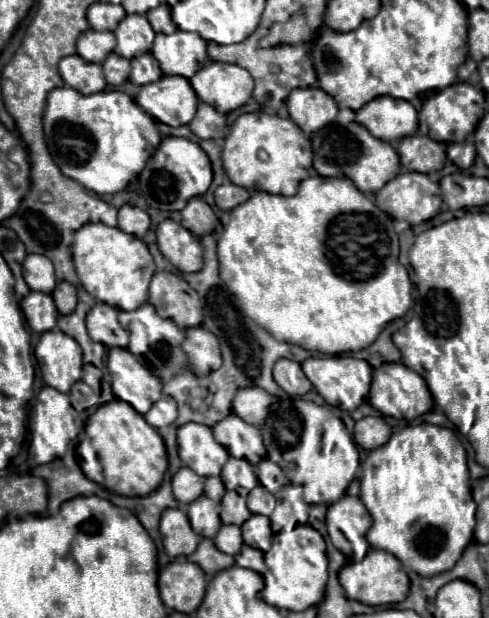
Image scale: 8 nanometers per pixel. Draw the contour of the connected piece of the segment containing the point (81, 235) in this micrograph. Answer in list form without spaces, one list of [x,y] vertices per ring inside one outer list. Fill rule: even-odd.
[[[101,222],[85,224],[77,230],[71,254],[81,286],[97,300],[119,310],[135,310],[147,302],[149,282],[155,274],[155,262],[143,240]]]

